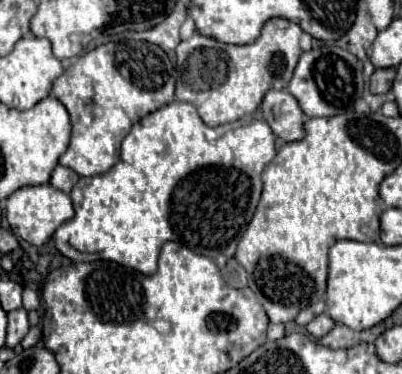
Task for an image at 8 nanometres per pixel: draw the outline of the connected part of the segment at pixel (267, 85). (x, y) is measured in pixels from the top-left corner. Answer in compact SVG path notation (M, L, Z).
M280 17L266 21L260 37L250 45L226 45L196 33L176 47L178 99L192 103L200 119L210 127L232 123L254 113L268 89L284 89L292 79L294 67L302 55L300 35L300 25Z

